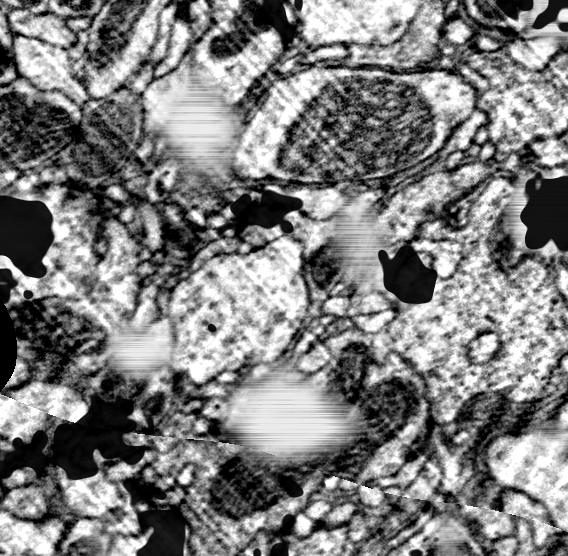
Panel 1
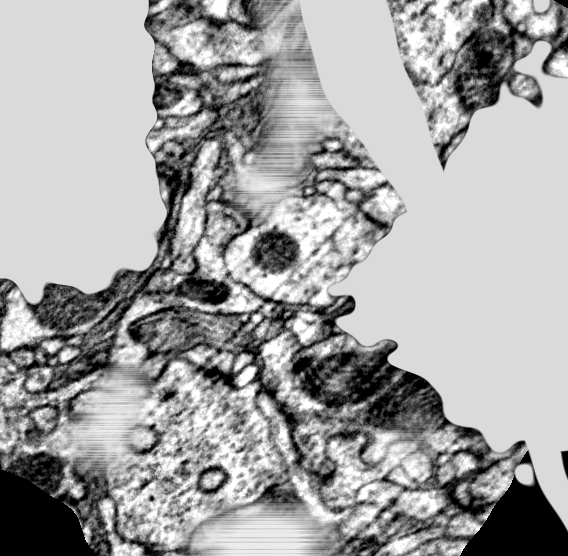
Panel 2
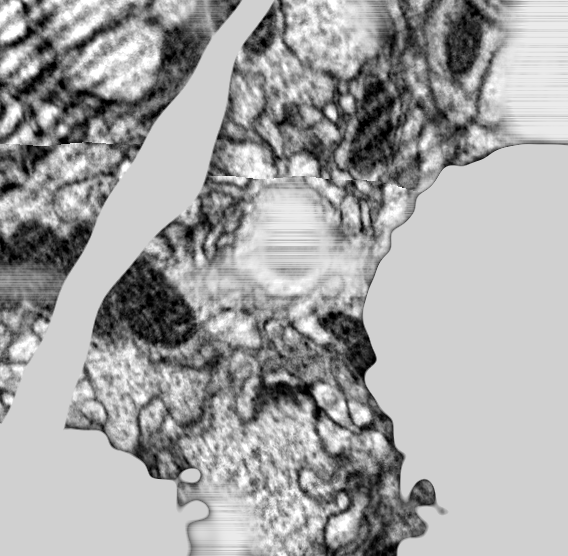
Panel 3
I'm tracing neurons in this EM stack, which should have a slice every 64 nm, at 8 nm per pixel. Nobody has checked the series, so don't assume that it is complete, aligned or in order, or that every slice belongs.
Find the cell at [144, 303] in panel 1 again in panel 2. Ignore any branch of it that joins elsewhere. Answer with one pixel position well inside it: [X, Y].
[363, 179]

